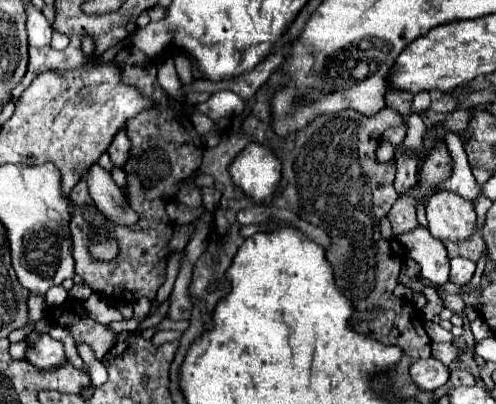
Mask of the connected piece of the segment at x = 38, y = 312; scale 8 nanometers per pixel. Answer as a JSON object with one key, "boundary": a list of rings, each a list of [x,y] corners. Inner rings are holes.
{"boundary":[[[30,295],[28,307],[30,307],[30,317],[28,317],[30,323],[38,323],[46,315],[46,299],[44,297]]]}

